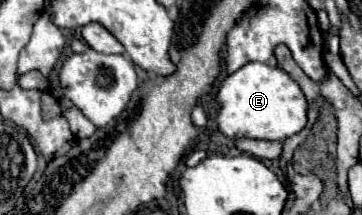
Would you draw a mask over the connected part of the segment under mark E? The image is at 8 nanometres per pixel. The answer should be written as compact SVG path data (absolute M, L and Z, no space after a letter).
M247 63L235 73L229 73L225 79L221 79L215 101L219 105L217 111L217 127L227 139L269 139L269 141L285 141L287 137L299 133L307 123L307 101L299 85L281 69L281 67L269 67L265 63Z

